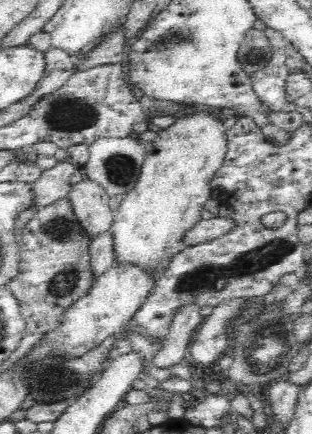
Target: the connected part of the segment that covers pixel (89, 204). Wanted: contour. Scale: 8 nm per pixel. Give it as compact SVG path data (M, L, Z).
M84 176L82 181L71 185L67 198L72 202L74 214L90 239L111 229L114 214L108 204L110 195L100 183L90 176Z

